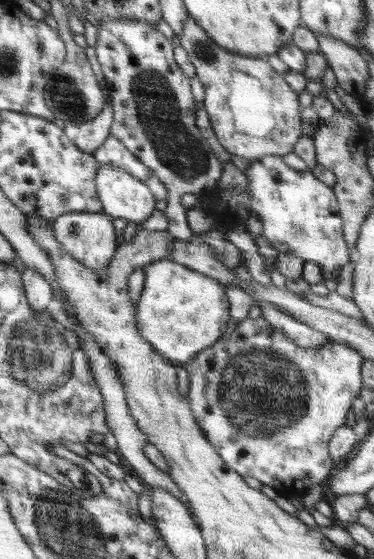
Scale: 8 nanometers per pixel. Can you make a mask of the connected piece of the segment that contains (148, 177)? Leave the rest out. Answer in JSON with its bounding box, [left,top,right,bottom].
[92,137,167,204]

